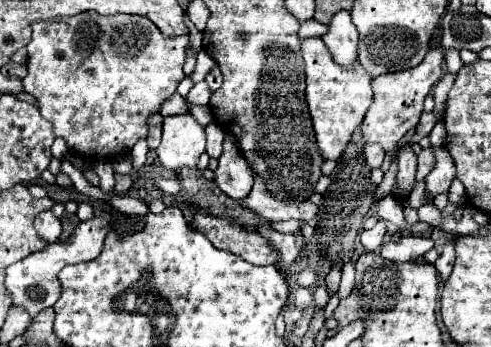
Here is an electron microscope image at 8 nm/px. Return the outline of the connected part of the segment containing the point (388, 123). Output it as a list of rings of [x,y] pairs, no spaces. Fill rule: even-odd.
[[[431,48],[425,56],[425,60],[411,70],[395,72],[395,74],[381,74],[377,76],[373,84],[373,104],[361,124],[361,136],[363,144],[379,144],[383,152],[387,152],[391,158],[395,156],[401,138],[417,126],[421,112],[423,112],[423,100],[425,96],[435,88],[437,80],[441,79],[441,66],[443,66],[443,50]]]

